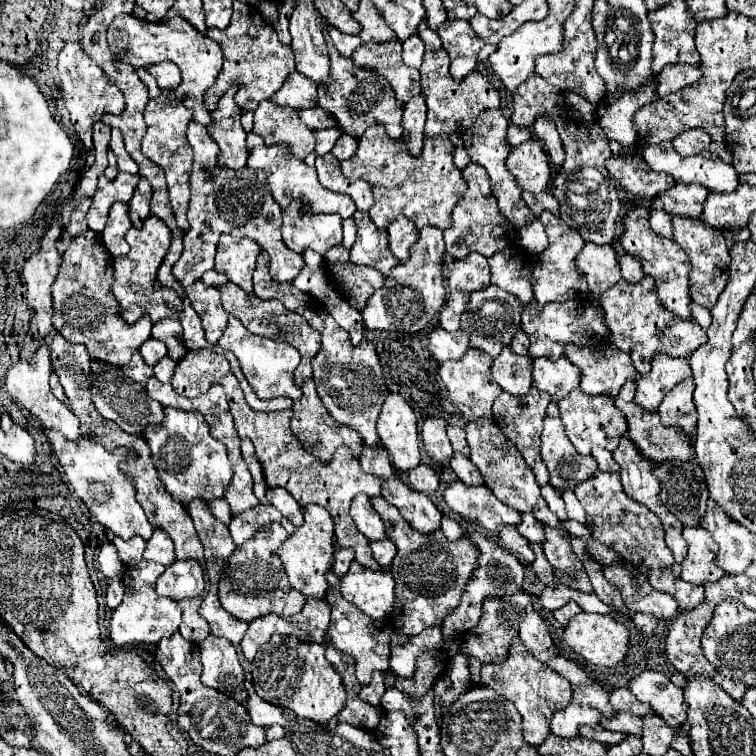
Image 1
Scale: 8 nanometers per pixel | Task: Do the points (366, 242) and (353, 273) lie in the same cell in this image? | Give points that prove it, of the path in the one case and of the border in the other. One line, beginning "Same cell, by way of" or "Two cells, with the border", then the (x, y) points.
Two cells, with the border (351, 251), (351, 255), (349, 257), (351, 258), (352, 262), (372, 267), (373, 269), (380, 271), (386, 277)

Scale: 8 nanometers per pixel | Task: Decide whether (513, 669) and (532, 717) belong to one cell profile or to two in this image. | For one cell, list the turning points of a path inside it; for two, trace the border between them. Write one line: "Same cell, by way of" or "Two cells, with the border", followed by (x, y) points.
Same cell, by way of (523, 694)

